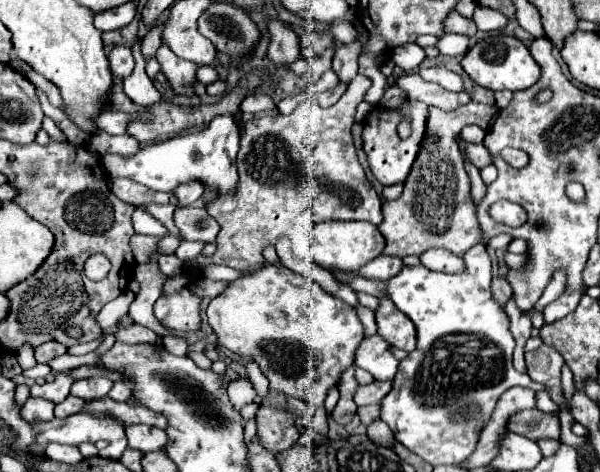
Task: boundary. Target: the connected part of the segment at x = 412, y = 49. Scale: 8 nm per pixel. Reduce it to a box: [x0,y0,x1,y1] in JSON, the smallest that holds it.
[390,43,425,72]

